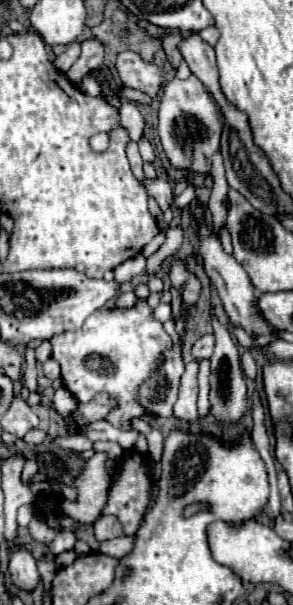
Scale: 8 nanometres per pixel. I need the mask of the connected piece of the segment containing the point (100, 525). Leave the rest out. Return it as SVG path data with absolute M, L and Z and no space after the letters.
M101 515L93 527L95 527L95 537L99 541L107 541L107 539L115 539L115 537L123 535L119 519L113 515Z

